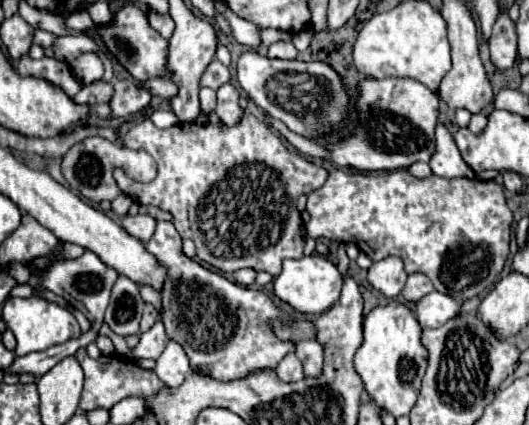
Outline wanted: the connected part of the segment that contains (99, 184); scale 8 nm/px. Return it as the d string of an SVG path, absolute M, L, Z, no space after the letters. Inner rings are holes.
M88 137L80 143L76 143L74 147L70 147L64 155L62 155L62 175L64 179L70 183L72 189L80 191L86 199L100 203L100 201L112 201L116 199L122 191L116 185L112 171L114 167L122 167L132 179L136 181L152 181L156 175L156 163L154 159L146 153L146 151L132 151L126 147L118 147L114 143L110 143L108 139L102 137Z

